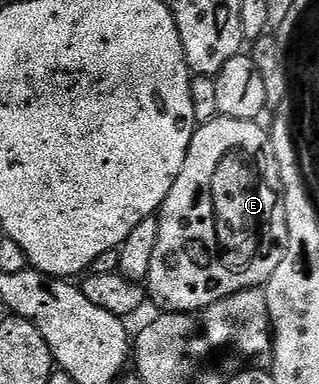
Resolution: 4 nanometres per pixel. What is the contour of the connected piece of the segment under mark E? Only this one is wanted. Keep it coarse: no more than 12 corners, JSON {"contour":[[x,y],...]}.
{"contour":[[198,126],[147,295],[204,312],[285,252],[270,132]]}

